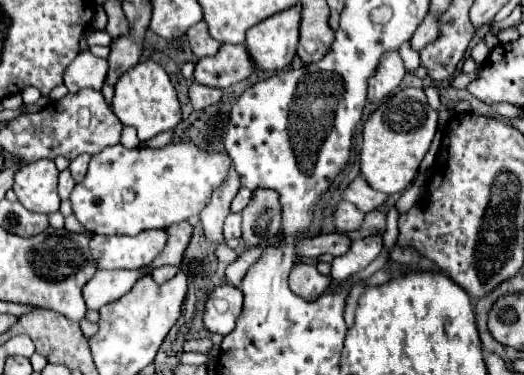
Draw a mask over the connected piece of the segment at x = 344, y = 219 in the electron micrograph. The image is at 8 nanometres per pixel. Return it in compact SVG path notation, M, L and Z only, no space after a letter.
M341 200L337 202L337 208L335 208L335 226L337 230L341 232L347 232L347 230L357 230L363 222L365 214L363 212L357 212L357 208L353 208L353 204Z

